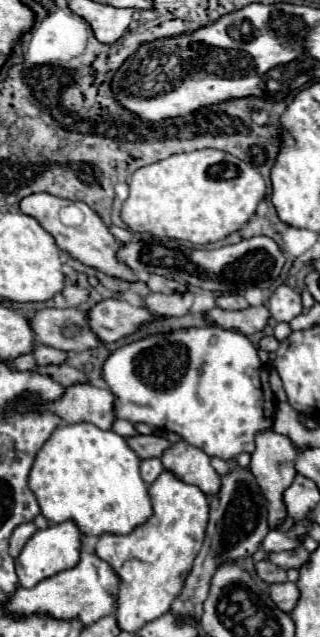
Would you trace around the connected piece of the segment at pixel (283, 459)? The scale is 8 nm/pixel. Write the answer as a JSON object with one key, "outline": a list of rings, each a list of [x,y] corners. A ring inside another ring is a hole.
{"outline":[[[263,432],[261,436],[257,436],[257,448],[251,454],[251,474],[257,478],[257,484],[261,486],[261,492],[269,504],[269,528],[271,530],[279,530],[279,526],[287,520],[283,492],[289,488],[289,484],[293,484],[293,478],[297,476],[295,458],[297,458],[297,452],[287,436],[281,436],[277,432]]]}

